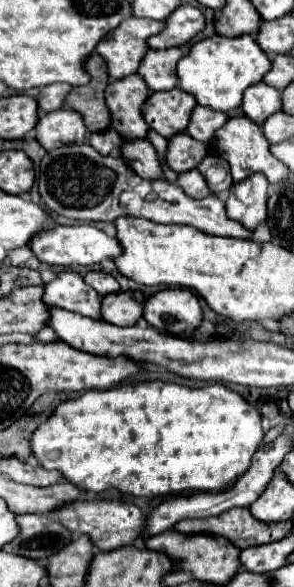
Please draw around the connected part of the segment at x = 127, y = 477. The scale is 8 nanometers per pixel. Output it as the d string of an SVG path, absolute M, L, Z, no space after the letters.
M174 383L118 385L106 391L86 391L78 399L60 403L52 419L32 435L32 451L46 469L58 469L68 481L90 493L110 487L134 497L162 497L182 491L222 491L250 467L250 459L264 439L262 415L236 391L222 383L200 388Z

